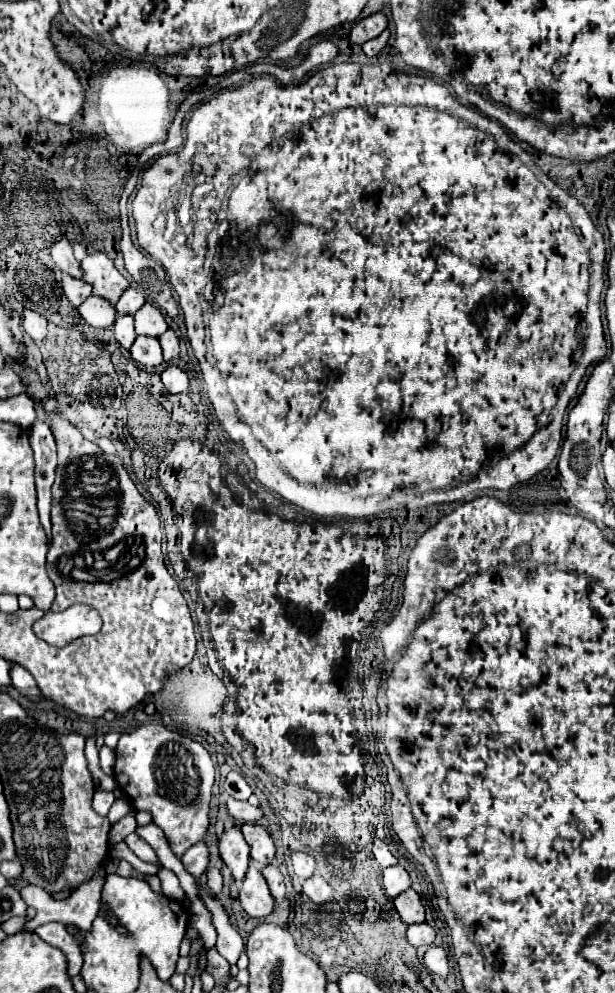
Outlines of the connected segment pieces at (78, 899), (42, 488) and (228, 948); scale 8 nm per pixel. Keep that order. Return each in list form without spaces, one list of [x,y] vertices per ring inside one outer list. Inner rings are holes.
[[[98,871],[90,881],[86,881],[86,883],[80,885],[78,889],[74,889],[74,893],[72,893],[68,899],[64,899],[64,901],[54,901],[42,887],[36,887],[36,885],[24,887],[24,889],[20,891],[22,899],[26,901],[26,905],[30,905],[30,907],[36,909],[36,917],[28,921],[26,929],[28,929],[28,931],[34,931],[38,925],[52,923],[52,921],[60,921],[60,923],[64,923],[64,925],[74,925],[74,927],[78,927],[80,931],[88,933],[88,931],[92,929],[92,921],[96,919],[98,909],[100,909],[100,891],[102,891],[102,885],[104,885],[104,877],[106,877],[106,875],[104,875],[102,871]]]
[[[34,423],[30,427],[30,445],[34,449],[34,481],[38,491],[40,523],[50,537],[50,487],[54,483],[56,469],[56,441],[48,423]]]
[[[196,881],[196,883],[198,883],[198,897],[204,901],[206,909],[212,913],[212,925],[216,927],[216,933],[218,933],[216,951],[228,963],[236,963],[238,957],[240,957],[240,953],[244,951],[244,941],[242,941],[240,933],[232,927],[232,923],[228,919],[228,913],[224,911],[224,907],[216,899],[216,895],[212,895],[210,891],[206,891],[200,881]]]

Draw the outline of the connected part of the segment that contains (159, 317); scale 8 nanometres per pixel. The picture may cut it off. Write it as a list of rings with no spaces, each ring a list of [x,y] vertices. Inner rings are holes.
[[[146,303],[138,313],[136,313],[136,333],[138,335],[146,335],[146,337],[160,337],[166,329],[168,323],[164,319],[164,315],[160,313],[158,307],[154,307],[152,303]]]

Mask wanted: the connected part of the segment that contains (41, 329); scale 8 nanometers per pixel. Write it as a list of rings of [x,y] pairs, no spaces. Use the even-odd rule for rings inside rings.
[[[24,311],[24,329],[32,337],[32,341],[42,343],[46,339],[46,333],[48,333],[46,325],[48,325],[48,321],[40,313]]]

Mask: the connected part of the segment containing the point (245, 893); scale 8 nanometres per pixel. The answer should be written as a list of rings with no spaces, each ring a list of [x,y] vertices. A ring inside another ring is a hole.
[[[252,865],[246,873],[246,879],[244,879],[244,885],[240,891],[240,903],[242,903],[242,909],[250,917],[256,917],[256,919],[268,917],[274,909],[274,899],[268,889],[268,883],[262,877],[262,873]]]

